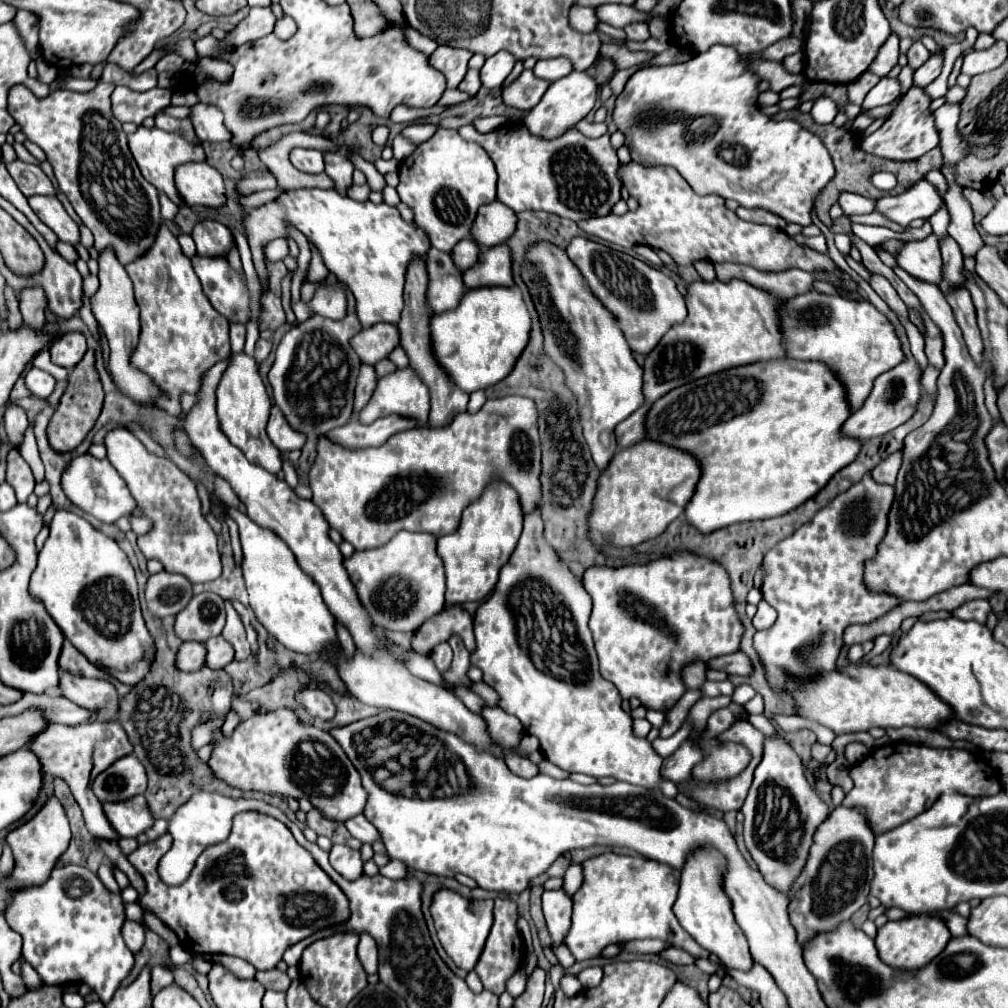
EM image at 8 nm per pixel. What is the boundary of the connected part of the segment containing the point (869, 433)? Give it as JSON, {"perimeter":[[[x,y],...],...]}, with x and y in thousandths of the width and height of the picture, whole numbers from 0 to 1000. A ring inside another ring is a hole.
{"perimeter":[[[808,208],[805,210],[805,216],[806,220],[813,226],[815,232],[819,236],[823,256],[833,267],[840,270],[849,281],[851,281],[851,285],[854,286],[854,289],[858,294],[861,294],[861,298],[886,321],[895,340],[895,347],[897,351],[900,351],[900,356],[898,356],[896,360],[892,360],[890,364],[886,364],[884,368],[878,368],[876,372],[872,372],[872,374],[868,376],[866,388],[864,388],[862,394],[858,396],[856,404],[854,404],[852,408],[844,410],[844,414],[842,414],[842,416],[836,420],[836,424],[834,424],[834,430],[836,430],[836,432],[846,434],[846,436],[850,436],[850,438],[858,438],[858,436],[864,436],[864,434],[878,432],[880,428],[884,428],[884,426],[892,424],[894,420],[898,420],[898,418],[908,410],[910,398],[912,398],[912,394],[914,394],[914,382],[912,382],[912,374],[914,374],[914,370],[912,370],[912,364],[910,364],[910,360],[908,360],[908,356],[906,356],[906,352],[904,352],[903,341],[898,326],[888,311],[886,311],[881,303],[870,293],[870,291],[868,291],[862,281],[842,265],[837,254],[828,245],[827,232],[825,232],[822,226],[813,218]]]}

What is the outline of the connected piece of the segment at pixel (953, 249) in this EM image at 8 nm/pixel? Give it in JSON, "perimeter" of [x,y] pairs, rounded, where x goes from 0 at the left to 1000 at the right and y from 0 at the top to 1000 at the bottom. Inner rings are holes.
{"perimeter":[[[938,235],[934,239],[934,253],[936,253],[936,279],[932,281],[932,287],[936,293],[939,293],[939,287],[955,283],[955,253],[951,243],[943,235]]]}

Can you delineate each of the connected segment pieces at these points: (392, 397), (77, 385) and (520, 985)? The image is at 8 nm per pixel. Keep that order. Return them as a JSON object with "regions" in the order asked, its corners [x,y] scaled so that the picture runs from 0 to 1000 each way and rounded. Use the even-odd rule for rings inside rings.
{"regions":[[[[406,364],[392,366],[390,370],[376,376],[376,382],[372,384],[372,390],[368,392],[366,400],[356,410],[356,418],[358,420],[370,420],[372,416],[384,414],[384,412],[396,412],[396,414],[412,416],[416,420],[416,424],[424,422],[424,416],[426,416],[426,388],[424,388],[424,382]]],[[[86,346],[84,354],[70,368],[68,382],[59,398],[59,404],[55,406],[55,410],[49,418],[47,436],[51,438],[51,443],[57,449],[72,447],[84,436],[84,432],[90,428],[90,424],[94,422],[94,418],[100,410],[100,402],[102,402],[102,386],[100,386],[100,378],[98,378],[96,366],[94,366],[94,352],[92,352],[92,346]]],[[[519,953],[519,957],[509,965],[509,969],[503,973],[503,983],[507,985],[507,989],[513,989],[521,983],[521,973],[523,973],[523,967],[521,967],[521,959],[523,955]]]]}

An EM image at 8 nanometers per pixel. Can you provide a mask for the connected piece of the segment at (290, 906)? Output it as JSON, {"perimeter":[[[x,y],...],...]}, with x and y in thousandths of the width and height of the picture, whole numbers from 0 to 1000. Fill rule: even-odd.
{"perimeter":[[[241,805],[241,807],[233,809],[229,828],[227,828],[223,834],[215,836],[215,838],[207,838],[207,840],[195,850],[195,854],[193,854],[193,862],[189,864],[188,872],[186,872],[184,876],[176,878],[176,880],[168,880],[168,878],[164,878],[164,876],[158,872],[158,868],[156,868],[156,851],[158,856],[159,851],[170,841],[171,834],[171,829],[168,826],[165,826],[156,833],[150,834],[150,836],[138,838],[138,840],[136,840],[126,852],[134,858],[134,862],[142,868],[142,872],[144,872],[144,876],[146,876],[146,886],[140,890],[140,900],[152,904],[152,906],[154,906],[164,918],[168,918],[168,920],[176,926],[180,939],[182,939],[184,943],[188,943],[188,945],[195,945],[195,947],[213,947],[213,945],[219,945],[219,947],[231,947],[231,949],[239,949],[239,951],[247,953],[255,963],[265,963],[265,961],[275,959],[275,955],[279,953],[283,941],[289,939],[291,936],[295,936],[295,934],[299,934],[299,932],[311,928],[313,924],[316,924],[316,922],[320,922],[320,920],[324,920],[324,918],[330,918],[330,916],[342,914],[342,912],[346,910],[346,898],[344,898],[344,890],[340,888],[340,884],[338,884],[338,882],[336,882],[336,880],[334,880],[334,878],[332,878],[332,876],[330,876],[330,874],[328,874],[328,872],[326,872],[326,870],[324,870],[324,868],[313,858],[313,852],[311,852],[311,850],[309,850],[309,848],[307,848],[307,846],[305,846],[305,844],[293,834],[293,830],[289,828],[289,824],[287,824],[279,814],[273,814],[271,811],[265,811],[265,809],[261,809],[261,807],[253,807],[253,805]]]}

